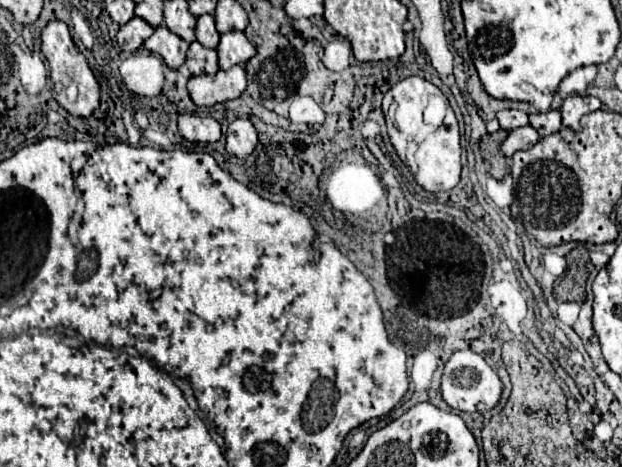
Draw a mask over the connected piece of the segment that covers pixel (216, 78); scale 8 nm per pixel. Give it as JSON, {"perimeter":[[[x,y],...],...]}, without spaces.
{"perimeter":[[[235,65],[227,71],[219,69],[213,77],[211,75],[191,77],[187,83],[187,91],[195,105],[213,107],[215,103],[237,99],[245,91],[245,85],[247,85],[245,69],[241,65]]]}

